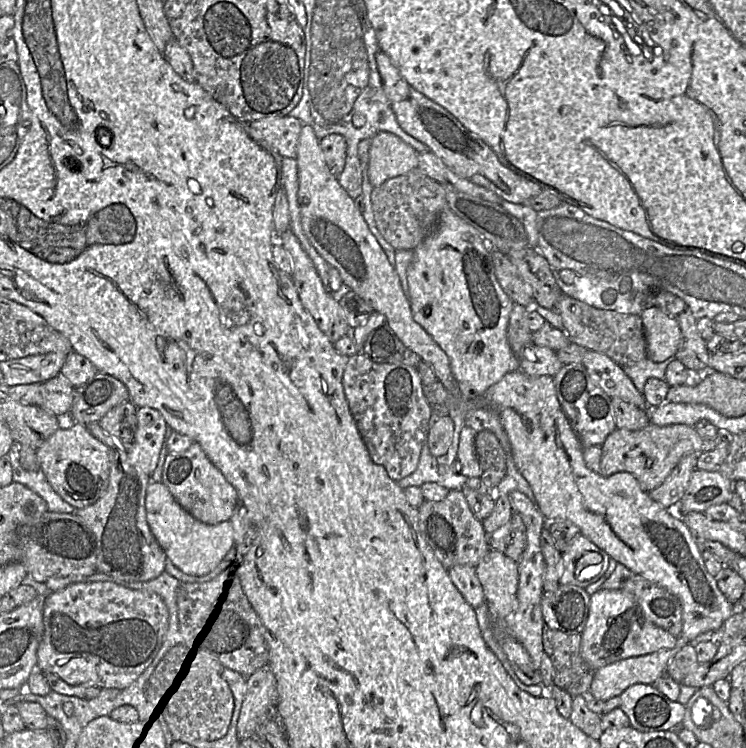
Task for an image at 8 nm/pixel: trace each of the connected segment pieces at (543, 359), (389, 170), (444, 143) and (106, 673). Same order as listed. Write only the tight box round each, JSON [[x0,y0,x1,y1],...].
[[519,345,563,377],[368,131,419,187],[376,50,543,204],[37,581,168,688]]

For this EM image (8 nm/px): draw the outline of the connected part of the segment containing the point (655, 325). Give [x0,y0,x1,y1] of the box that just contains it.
[640,307,681,363]

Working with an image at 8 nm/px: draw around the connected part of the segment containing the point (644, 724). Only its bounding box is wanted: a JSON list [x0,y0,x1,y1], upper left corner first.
[620,684,685,732]

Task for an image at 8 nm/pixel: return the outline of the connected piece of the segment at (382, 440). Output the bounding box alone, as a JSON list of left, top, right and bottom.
[342,352,432,482]

